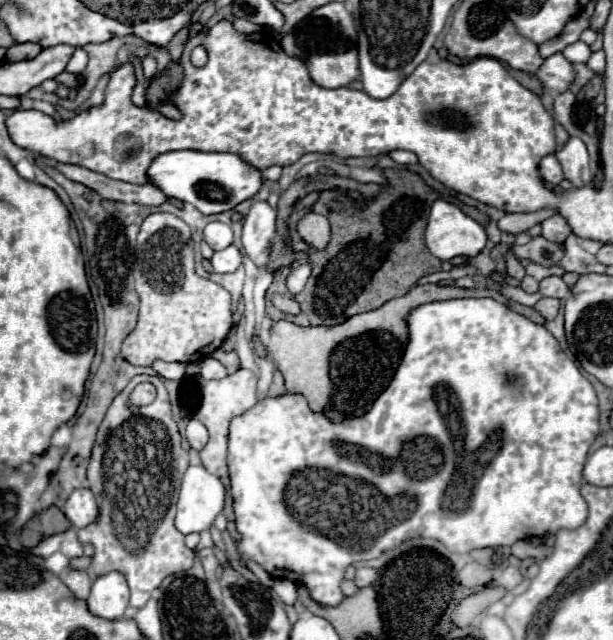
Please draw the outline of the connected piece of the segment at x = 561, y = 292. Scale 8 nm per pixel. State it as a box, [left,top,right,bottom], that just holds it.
[539,277,569,299]

